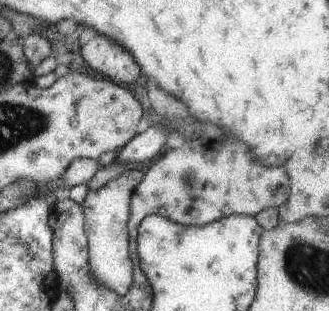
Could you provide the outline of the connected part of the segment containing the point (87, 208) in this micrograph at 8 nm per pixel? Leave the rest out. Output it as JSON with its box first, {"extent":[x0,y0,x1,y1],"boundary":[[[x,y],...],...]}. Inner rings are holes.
{"extent":[80,167,144,295],"boundary":[[[135,167],[109,180],[102,187],[87,189],[80,206],[84,216],[86,249],[88,251],[88,271],[90,277],[113,295],[126,295],[132,285],[132,260],[128,253],[128,209],[133,191],[144,176],[144,167]]]}

